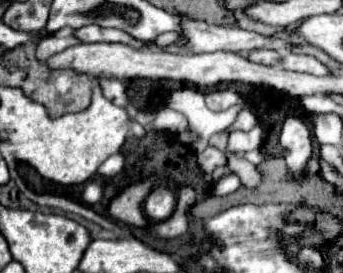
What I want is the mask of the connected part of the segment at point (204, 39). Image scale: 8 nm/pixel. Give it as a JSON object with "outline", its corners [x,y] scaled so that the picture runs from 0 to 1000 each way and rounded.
{"outline":[[[548,77],[536,92],[548,136],[548,179],[560,194],[606,187],[741,187],[741,179],[805,179],[828,187],[834,158],[816,143],[781,143],[735,114],[711,114],[671,92],[612,92],[595,77]]]}

